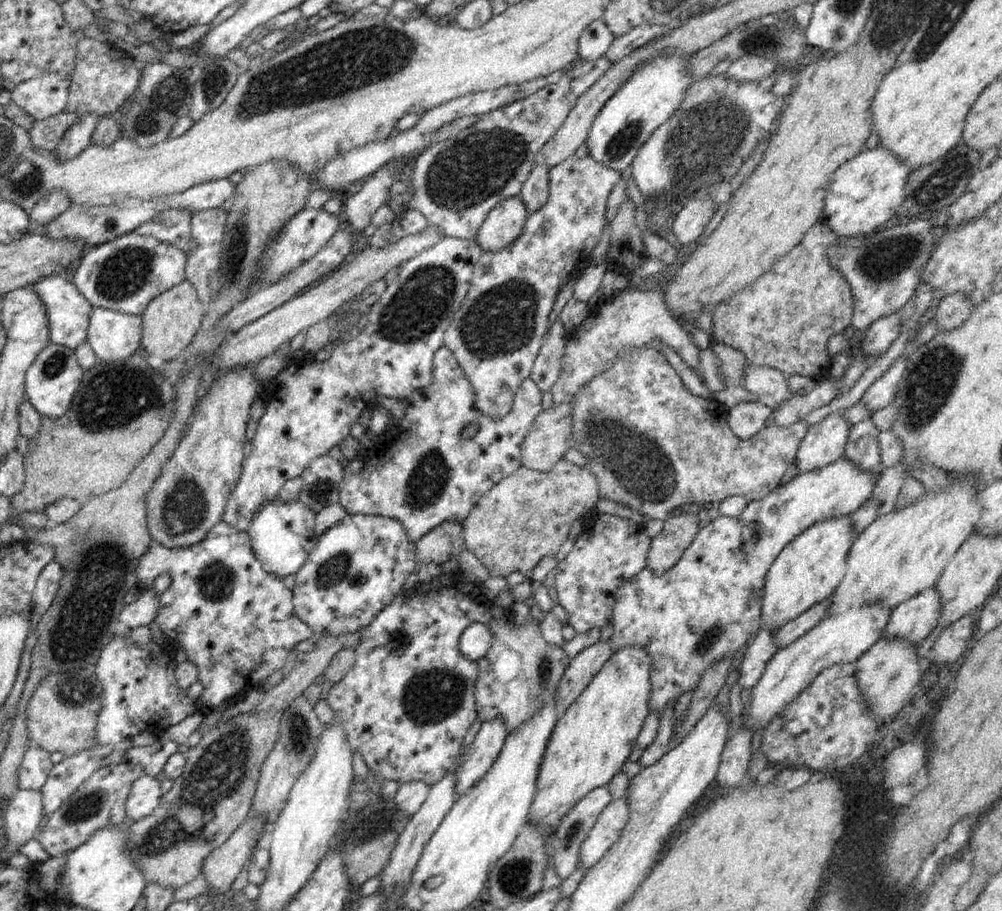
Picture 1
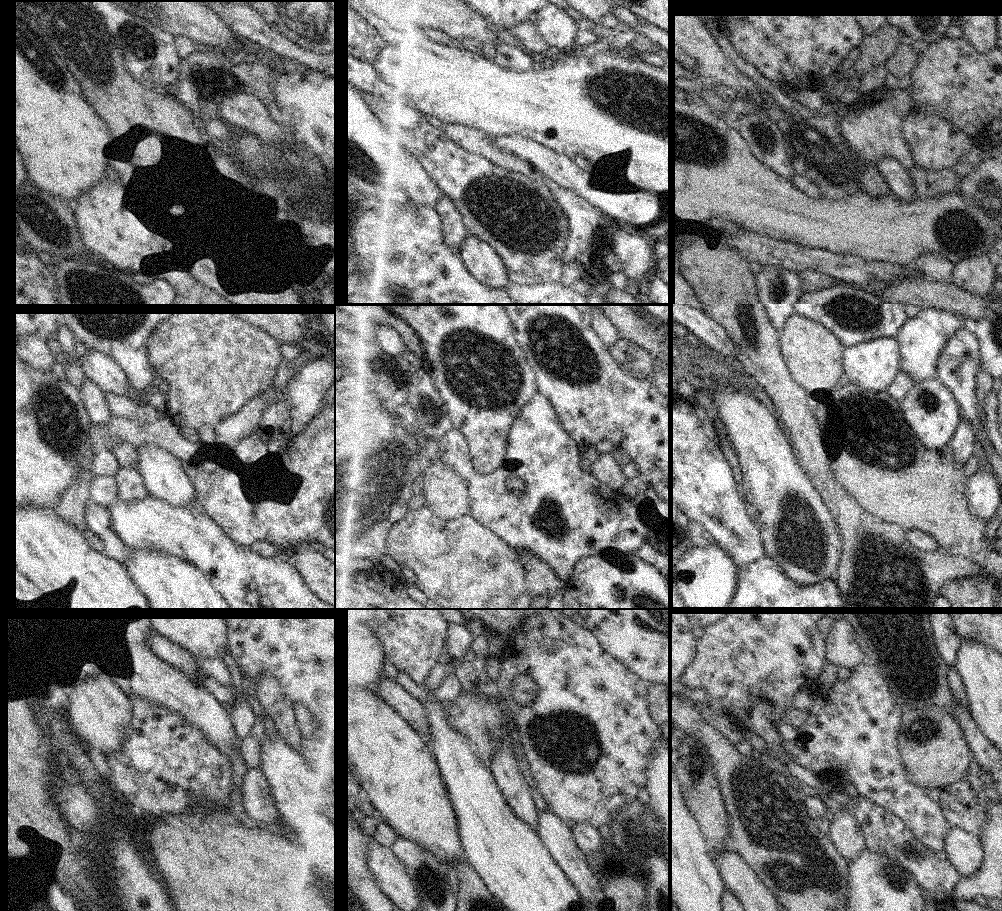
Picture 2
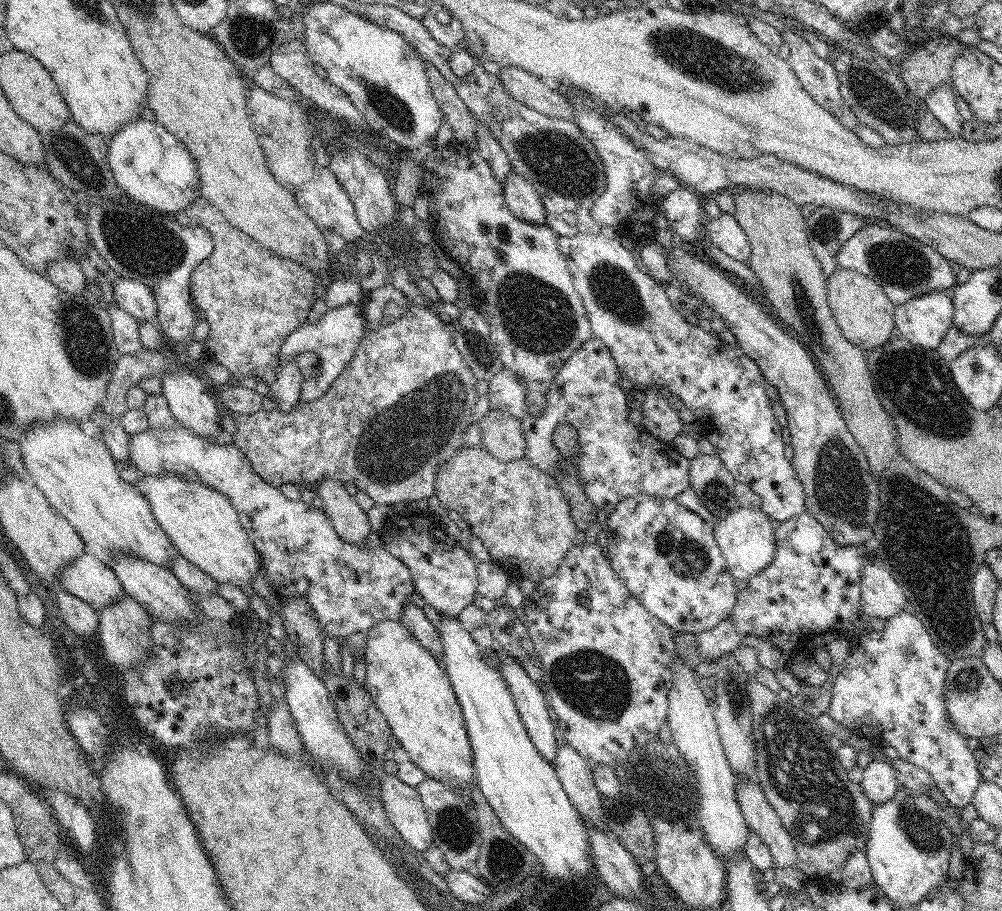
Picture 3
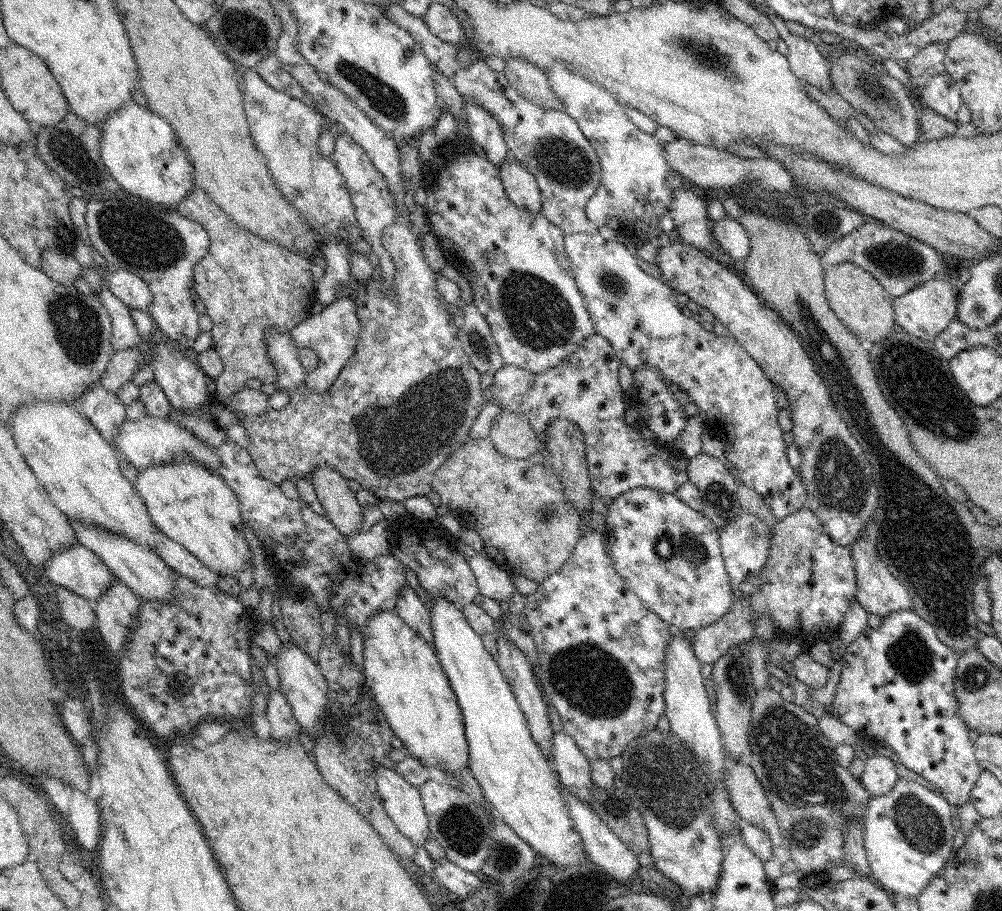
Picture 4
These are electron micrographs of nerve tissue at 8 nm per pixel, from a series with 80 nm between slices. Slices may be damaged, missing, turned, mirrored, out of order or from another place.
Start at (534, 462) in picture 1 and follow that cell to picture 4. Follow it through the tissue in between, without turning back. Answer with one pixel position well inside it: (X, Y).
(512, 435)

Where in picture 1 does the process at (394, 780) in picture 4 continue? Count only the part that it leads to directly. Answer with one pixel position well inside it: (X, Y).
(610, 823)

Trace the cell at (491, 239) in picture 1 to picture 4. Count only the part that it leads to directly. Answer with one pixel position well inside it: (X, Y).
(521, 189)

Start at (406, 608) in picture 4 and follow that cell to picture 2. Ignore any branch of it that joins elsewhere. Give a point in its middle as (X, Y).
(401, 703)

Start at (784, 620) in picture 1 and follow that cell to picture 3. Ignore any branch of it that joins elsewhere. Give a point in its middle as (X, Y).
(202, 525)

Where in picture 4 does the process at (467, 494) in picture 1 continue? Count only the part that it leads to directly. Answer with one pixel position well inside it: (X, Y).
(584, 389)

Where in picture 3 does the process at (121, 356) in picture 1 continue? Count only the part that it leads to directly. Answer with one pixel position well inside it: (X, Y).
(924, 320)

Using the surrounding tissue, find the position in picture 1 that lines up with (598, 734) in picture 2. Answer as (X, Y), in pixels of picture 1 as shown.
(400, 687)

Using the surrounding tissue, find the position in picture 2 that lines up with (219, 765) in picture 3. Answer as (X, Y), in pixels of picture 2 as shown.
(194, 825)

